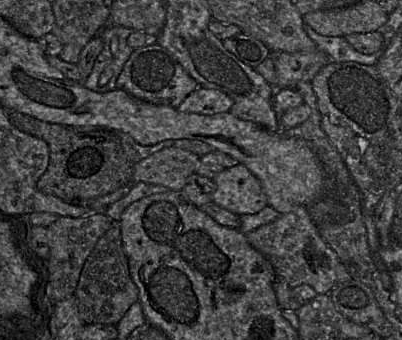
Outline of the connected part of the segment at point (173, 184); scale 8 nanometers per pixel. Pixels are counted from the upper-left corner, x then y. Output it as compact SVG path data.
M164 148L133 164L132 181L181 191L187 179L195 173L199 159L196 154L180 148Z

